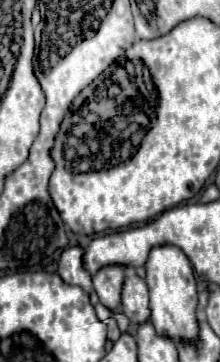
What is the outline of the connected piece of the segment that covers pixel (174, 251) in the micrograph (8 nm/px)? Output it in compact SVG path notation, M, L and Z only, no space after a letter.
M154 246L146 260L146 284L150 288L150 320L156 332L172 336L172 340L194 340L198 294L188 256L178 246Z

